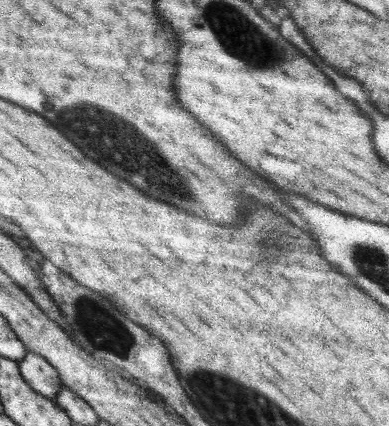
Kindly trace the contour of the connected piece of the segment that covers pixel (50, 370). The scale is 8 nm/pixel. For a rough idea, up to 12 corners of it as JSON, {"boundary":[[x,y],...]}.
{"boundary":[[28,351],[18,361],[35,392],[56,398],[63,387],[45,357]]}

